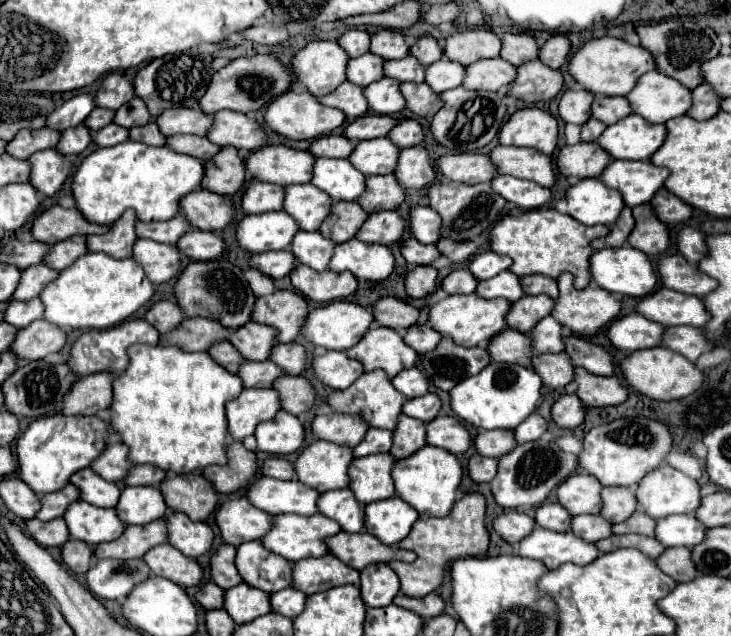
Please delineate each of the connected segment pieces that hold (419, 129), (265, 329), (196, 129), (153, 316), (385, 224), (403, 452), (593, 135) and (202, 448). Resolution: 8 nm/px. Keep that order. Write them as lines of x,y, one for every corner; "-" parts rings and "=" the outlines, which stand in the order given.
401,120
391,132
389,138
399,146
399,148
411,148
419,146
423,142
423,126
417,120
=
247,322
243,328
237,328
231,332
231,344
235,344
239,348
239,352
243,352
243,356
247,356
247,360
269,360
273,346
277,344
277,330
265,324
257,324
257,322
=
175,108
171,112
163,112
163,116
159,116
155,122
159,124
163,136
175,136
175,134
205,136
213,126
213,116
205,114
203,110
=
161,300
161,302
153,304
149,308
149,312
145,314
145,320
149,320
149,324
153,324
161,334
173,332
175,328
179,328
179,324
185,318
187,316
181,310
181,306
177,302
171,302
171,300
=
375,212
369,216
367,224
363,224
363,230
357,238
363,242
391,246
395,242
401,242
405,228
407,222
397,212
=
401,414
399,424
393,432
393,446
391,446
391,454
395,458
409,458
411,454
415,454
419,448
423,448
427,444
427,428
423,420
411,418
=
591,118
587,124
583,124
581,140
583,140
583,142
595,142
595,140
603,134
603,130
605,130
605,128
607,128
607,126
605,126
603,122
599,122
599,120
=
135,344
129,348
129,366
123,374
119,374
113,382
113,404
111,404
111,426
121,436
121,440
131,448
131,462
133,464
155,464
169,474
189,474
195,470
203,470
211,464
227,464
227,418
225,418
225,402
235,400
243,392
243,380
239,376
227,372
221,364
215,364
215,360
209,356
209,352
185,352
179,346
149,346
149,344

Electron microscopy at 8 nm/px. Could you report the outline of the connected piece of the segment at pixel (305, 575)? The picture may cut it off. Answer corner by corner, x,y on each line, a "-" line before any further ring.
337,556
307,558
295,562
295,586
305,594
323,592
343,584
359,584
359,572
343,564

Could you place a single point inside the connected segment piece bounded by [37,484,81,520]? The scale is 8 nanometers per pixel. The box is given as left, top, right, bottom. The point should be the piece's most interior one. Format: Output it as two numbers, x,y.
54,505

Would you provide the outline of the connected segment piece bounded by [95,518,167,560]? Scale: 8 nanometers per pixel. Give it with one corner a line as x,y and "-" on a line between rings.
163,518
145,526
127,526
119,540
95,546
95,558
131,560
145,556
151,548
167,542
167,522

